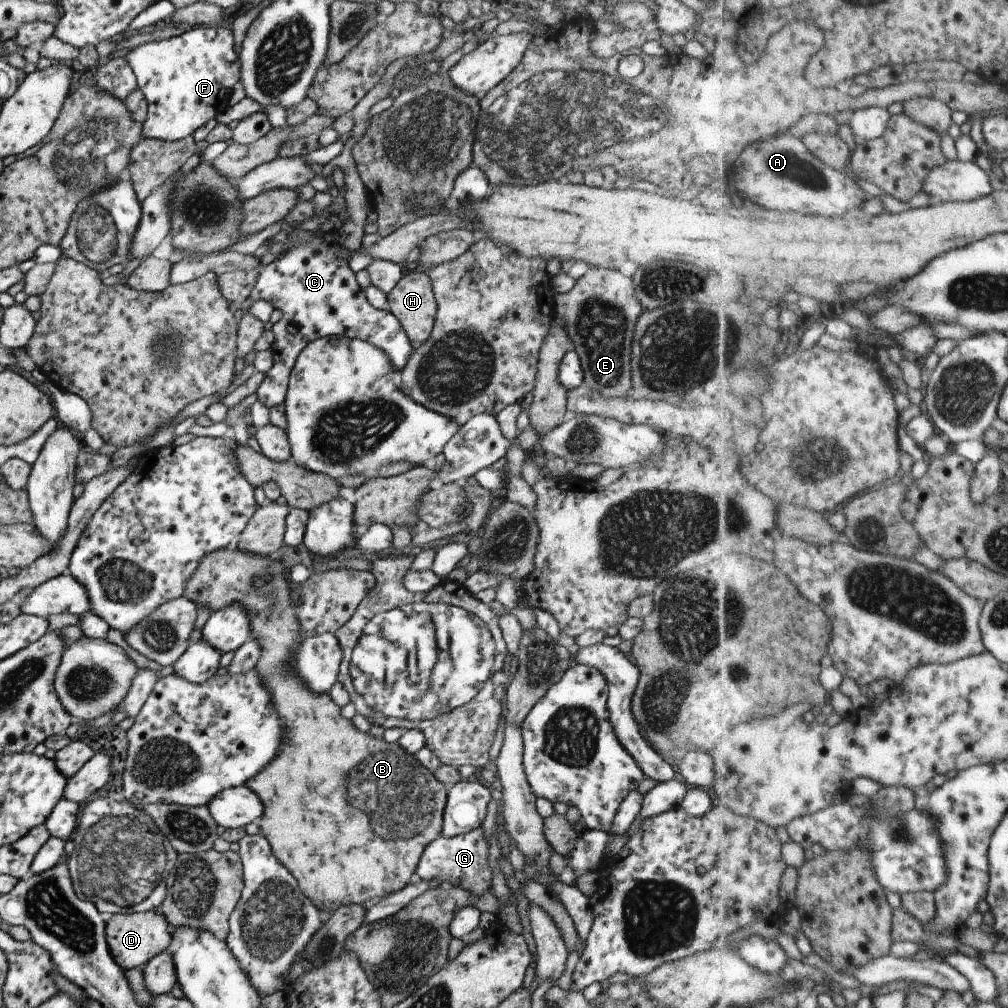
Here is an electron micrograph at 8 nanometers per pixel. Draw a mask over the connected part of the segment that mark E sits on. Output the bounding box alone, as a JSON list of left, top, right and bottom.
[553,266,644,398]

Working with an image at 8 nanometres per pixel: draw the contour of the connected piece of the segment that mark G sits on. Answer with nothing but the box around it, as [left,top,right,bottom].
[415,827,492,899]

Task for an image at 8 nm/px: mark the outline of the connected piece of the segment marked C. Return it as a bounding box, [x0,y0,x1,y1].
[251,232,413,409]

